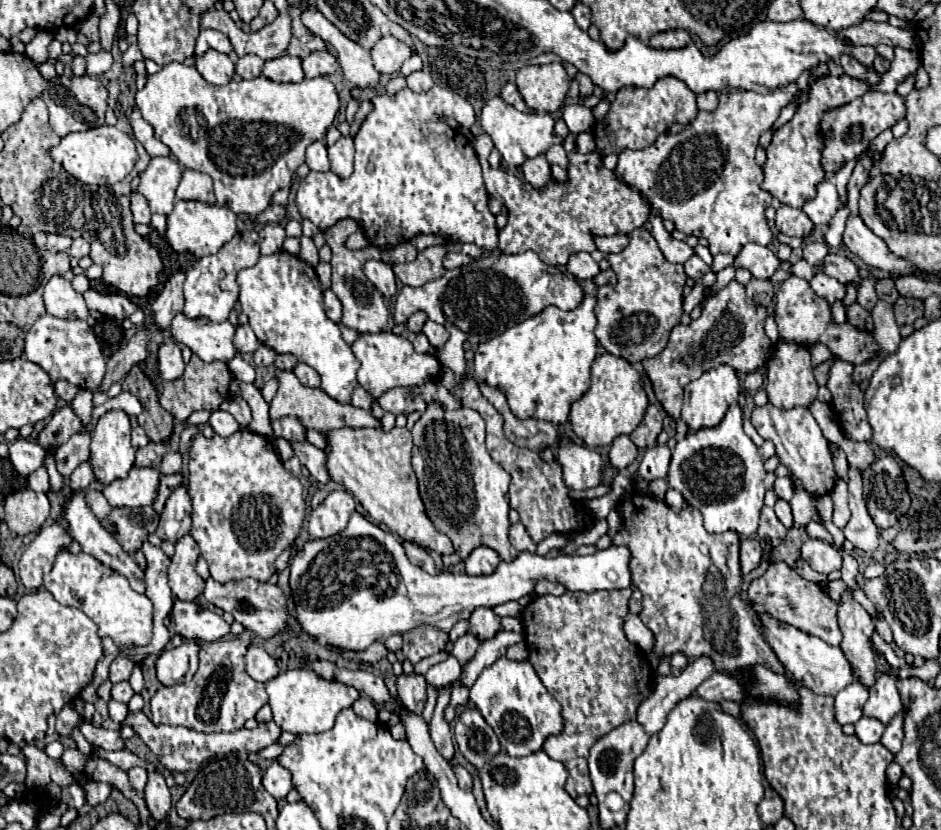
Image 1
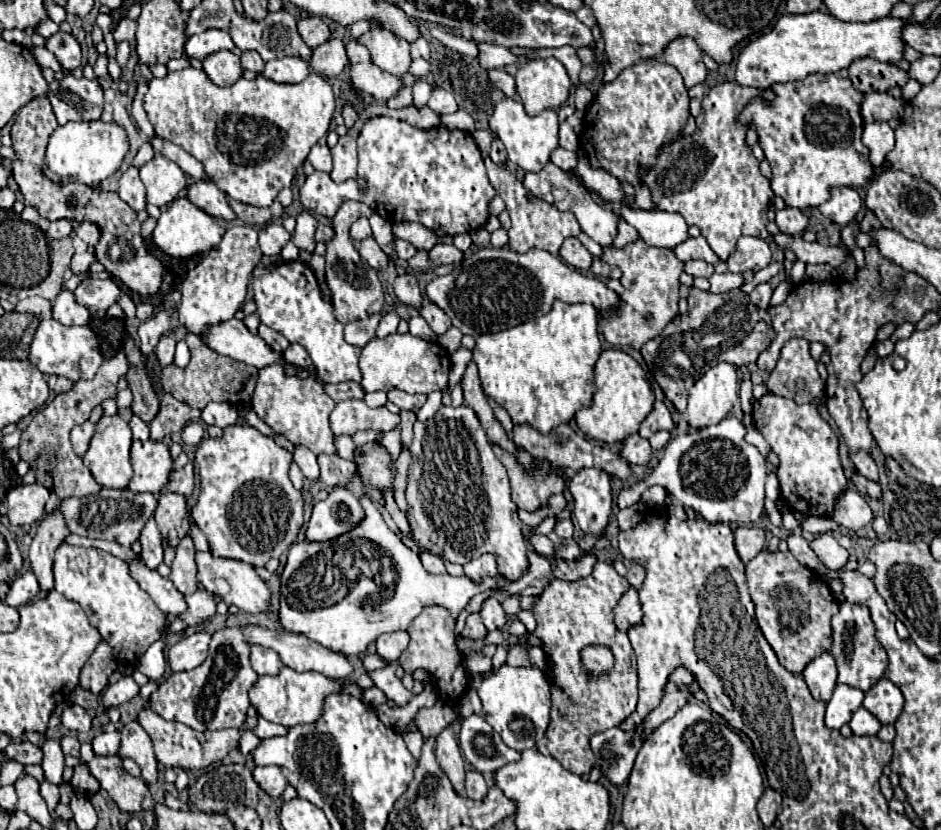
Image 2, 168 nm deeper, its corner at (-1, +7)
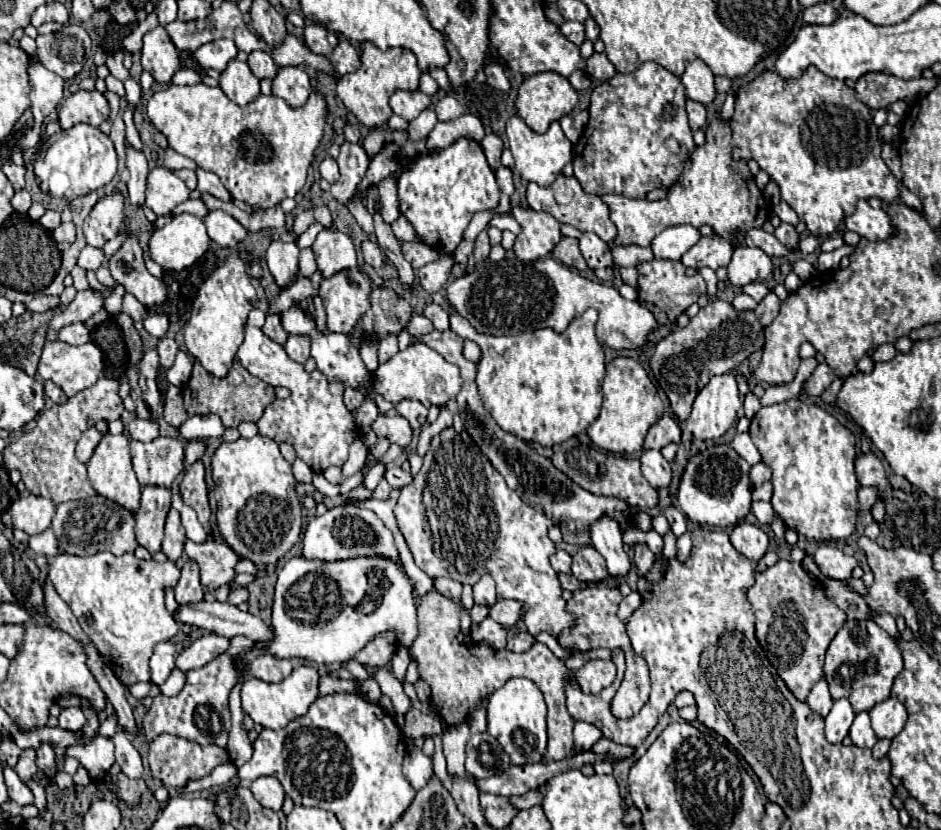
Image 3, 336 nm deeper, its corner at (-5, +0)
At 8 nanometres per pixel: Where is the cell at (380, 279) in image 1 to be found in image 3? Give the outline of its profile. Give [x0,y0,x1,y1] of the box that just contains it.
[363,240,385,268]

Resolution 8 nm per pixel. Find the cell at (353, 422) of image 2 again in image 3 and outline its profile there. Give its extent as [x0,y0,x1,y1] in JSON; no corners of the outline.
[371,416,413,448]

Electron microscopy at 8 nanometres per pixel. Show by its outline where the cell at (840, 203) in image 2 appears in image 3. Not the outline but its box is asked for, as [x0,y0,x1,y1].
[843,200,893,240]

